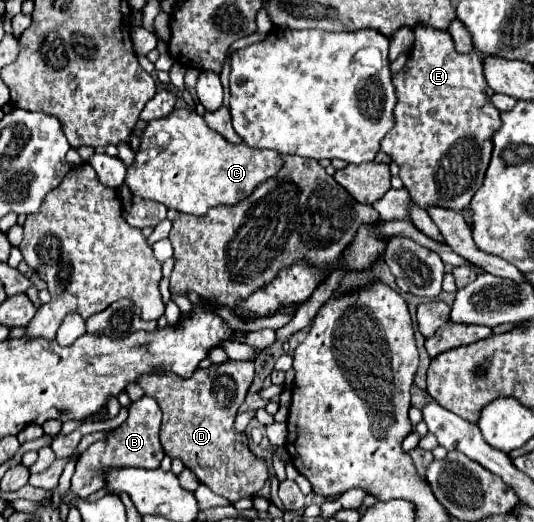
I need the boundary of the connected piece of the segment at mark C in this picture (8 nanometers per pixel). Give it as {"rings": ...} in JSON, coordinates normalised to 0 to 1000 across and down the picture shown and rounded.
{"rings":[[[326,209],[315,224],[288,228],[262,259],[262,285],[251,312],[236,316],[236,354],[251,377],[307,389],[315,400],[382,412],[401,393],[438,393],[464,377],[479,354],[513,339],[528,320],[517,289],[464,285],[457,274],[438,278],[397,251],[378,220],[356,209]]]}

